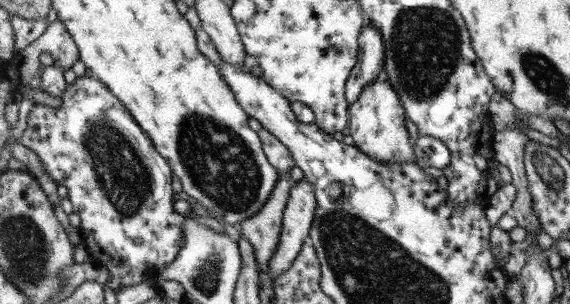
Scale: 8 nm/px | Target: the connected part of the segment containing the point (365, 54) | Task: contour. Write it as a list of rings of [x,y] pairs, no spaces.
[[[368,22],[360,37],[359,63],[354,67],[347,82],[347,99],[353,104],[361,97],[363,90],[380,78],[386,71],[386,51],[382,33]]]

